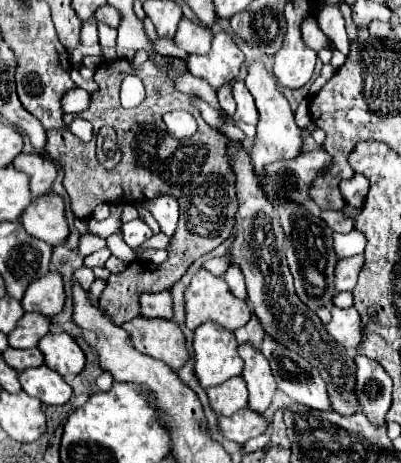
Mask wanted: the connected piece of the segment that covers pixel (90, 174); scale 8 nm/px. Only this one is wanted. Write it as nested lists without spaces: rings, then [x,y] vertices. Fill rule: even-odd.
[[[147,59],[139,71],[133,71],[129,61],[103,61],[93,79],[97,83],[97,89],[91,93],[91,107],[75,115],[65,115],[63,129],[47,131],[47,155],[63,171],[63,187],[69,195],[73,215],[79,219],[89,219],[99,203],[111,203],[115,199],[123,203],[135,203],[145,199],[149,201],[159,195],[171,195],[179,201],[179,223],[173,237],[169,239],[167,261],[157,267],[151,267],[149,261],[139,261],[141,265],[138,267],[134,261],[125,267],[125,271],[115,273],[107,279],[107,287],[99,297],[99,305],[111,315],[115,325],[119,325],[139,317],[141,293],[159,293],[163,289],[169,289],[185,275],[187,267],[195,259],[213,251],[231,235],[237,211],[235,175],[225,153],[227,137],[223,137],[217,129],[201,119],[199,109],[191,103],[193,95],[181,93],[155,61]],[[127,75],[137,75],[143,81],[147,93],[143,103],[135,109],[125,109],[119,103],[121,81]],[[173,109],[185,109],[195,115],[199,125],[195,135],[181,141],[167,135],[161,115]],[[73,117],[91,121],[93,129],[109,125],[117,131],[117,139],[121,141],[123,151],[123,159],[117,167],[105,169],[99,165],[95,157],[95,137],[89,143],[83,143],[69,131],[67,123],[71,123]]]

